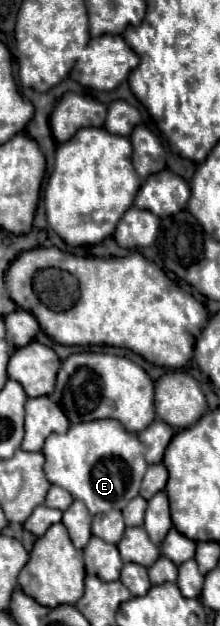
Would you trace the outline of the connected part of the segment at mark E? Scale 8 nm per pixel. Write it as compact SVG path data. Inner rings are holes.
M118 420L82 422L70 426L66 434L50 434L44 444L44 456L48 482L82 500L92 514L102 514L112 508L122 510L134 496L138 496L142 476L148 468L144 460L144 444L136 434L122 428Z

